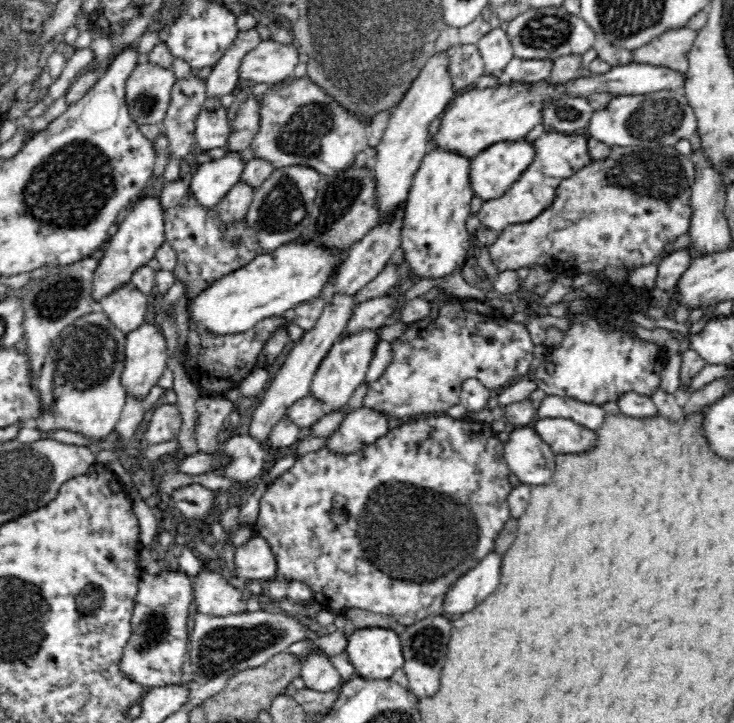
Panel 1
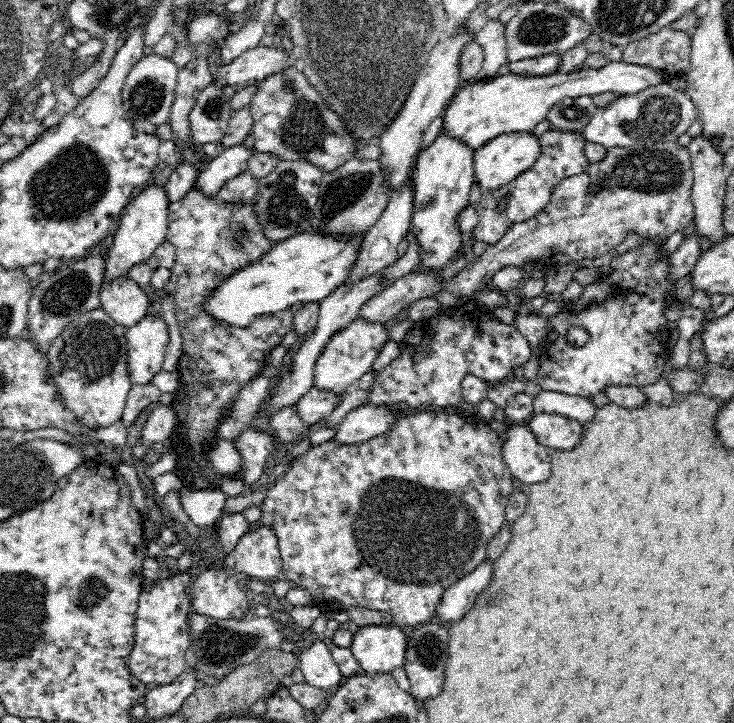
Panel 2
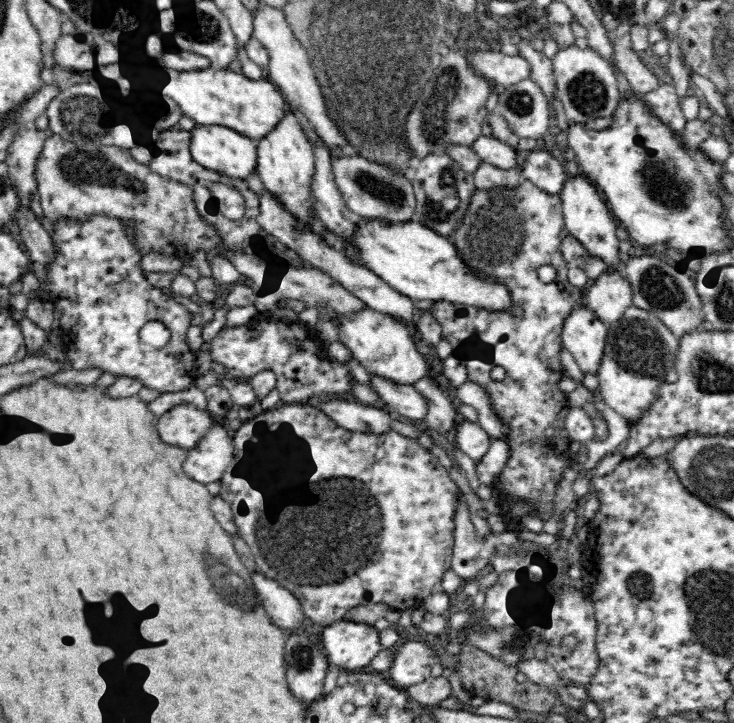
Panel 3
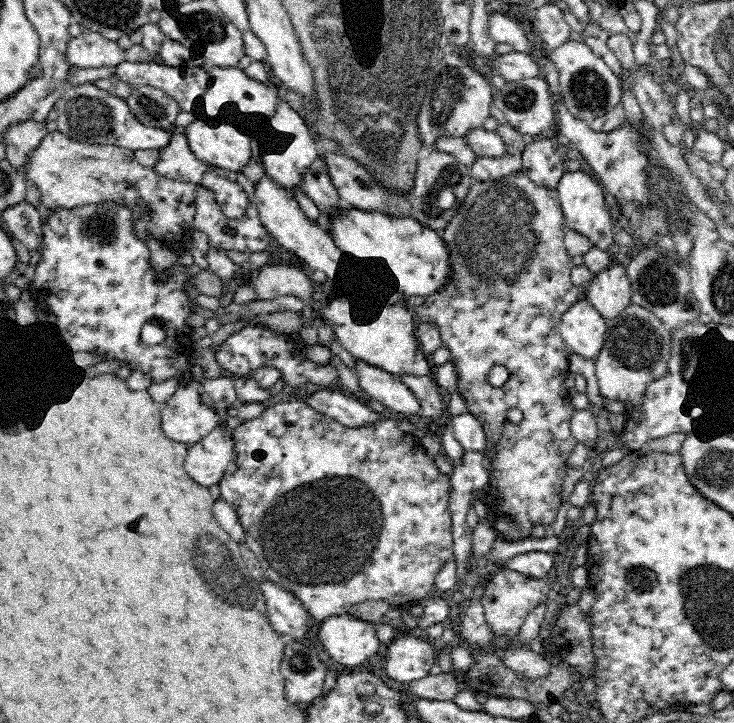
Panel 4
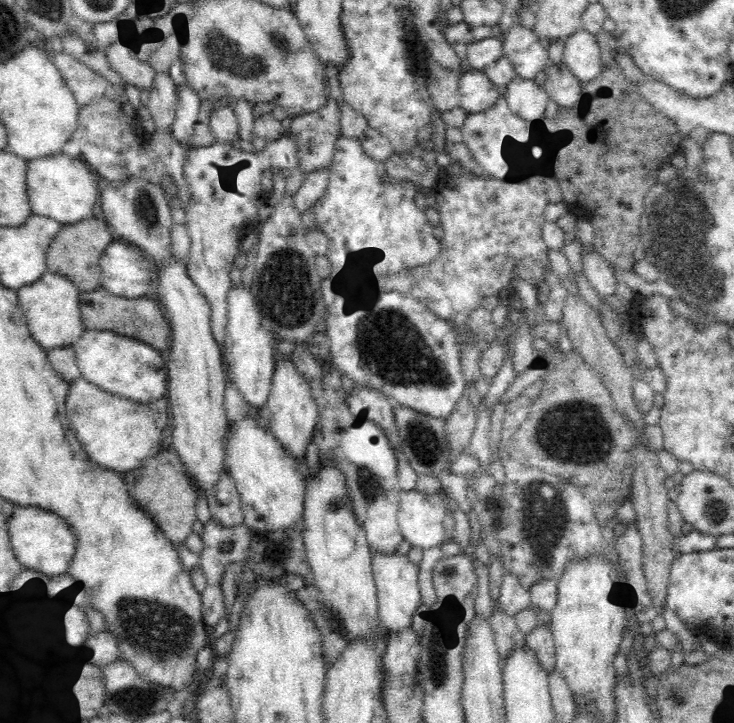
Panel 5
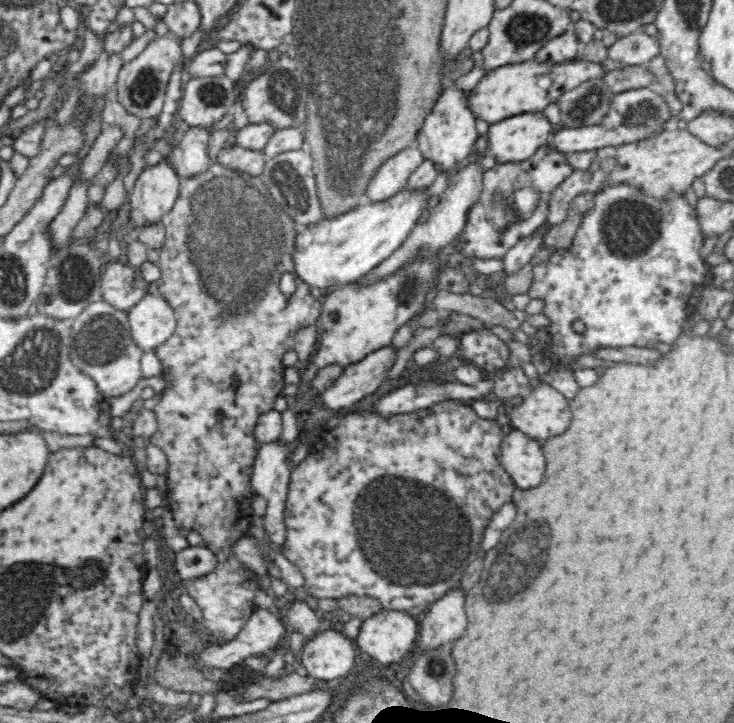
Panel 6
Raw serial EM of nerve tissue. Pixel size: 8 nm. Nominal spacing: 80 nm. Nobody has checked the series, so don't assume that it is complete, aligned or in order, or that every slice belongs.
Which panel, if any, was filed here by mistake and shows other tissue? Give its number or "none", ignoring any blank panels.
5

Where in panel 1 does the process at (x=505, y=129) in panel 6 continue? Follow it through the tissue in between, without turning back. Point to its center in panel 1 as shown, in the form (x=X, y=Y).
(x=492, y=173)

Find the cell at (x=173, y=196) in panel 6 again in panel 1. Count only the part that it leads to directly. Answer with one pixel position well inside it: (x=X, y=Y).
(x=135, y=245)

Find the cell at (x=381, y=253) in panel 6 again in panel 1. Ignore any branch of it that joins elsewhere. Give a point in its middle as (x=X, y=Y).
(x=278, y=281)

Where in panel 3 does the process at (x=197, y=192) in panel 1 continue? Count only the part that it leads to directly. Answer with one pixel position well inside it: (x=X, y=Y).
(x=503, y=157)

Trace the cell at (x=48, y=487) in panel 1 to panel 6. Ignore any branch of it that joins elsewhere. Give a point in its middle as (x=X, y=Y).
(x=9, y=466)

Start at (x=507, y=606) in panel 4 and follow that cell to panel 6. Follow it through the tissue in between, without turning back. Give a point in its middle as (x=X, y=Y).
(x=227, y=245)

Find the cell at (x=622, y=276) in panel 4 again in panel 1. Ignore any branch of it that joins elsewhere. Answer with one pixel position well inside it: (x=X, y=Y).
(x=126, y=307)

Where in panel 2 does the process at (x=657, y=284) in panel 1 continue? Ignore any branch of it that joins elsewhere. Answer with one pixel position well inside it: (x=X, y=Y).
(x=680, y=264)

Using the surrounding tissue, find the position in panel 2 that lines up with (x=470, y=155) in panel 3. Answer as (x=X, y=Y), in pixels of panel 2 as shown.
(x=263, y=155)

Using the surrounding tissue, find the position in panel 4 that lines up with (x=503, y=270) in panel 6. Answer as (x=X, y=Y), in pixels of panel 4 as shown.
(x=230, y=270)

